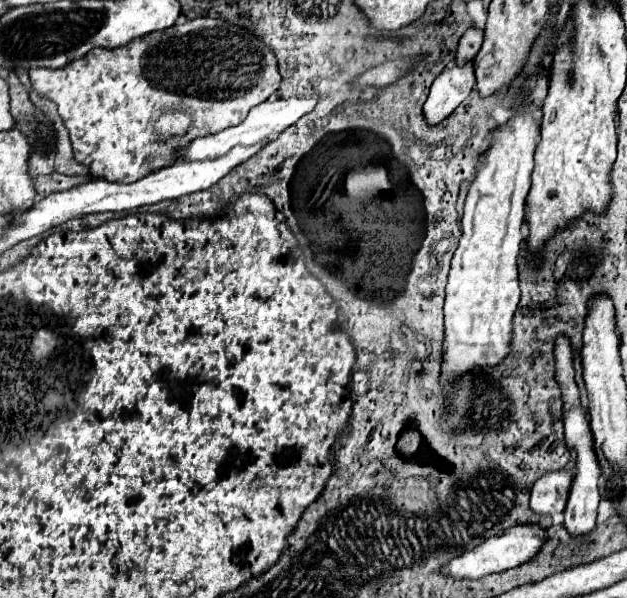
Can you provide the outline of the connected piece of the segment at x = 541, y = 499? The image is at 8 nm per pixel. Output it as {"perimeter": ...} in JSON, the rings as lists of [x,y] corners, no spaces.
{"perimeter":[[[563,468],[547,472],[531,488],[531,508],[547,516],[563,512],[567,506],[571,484],[573,484],[573,470]]]}

